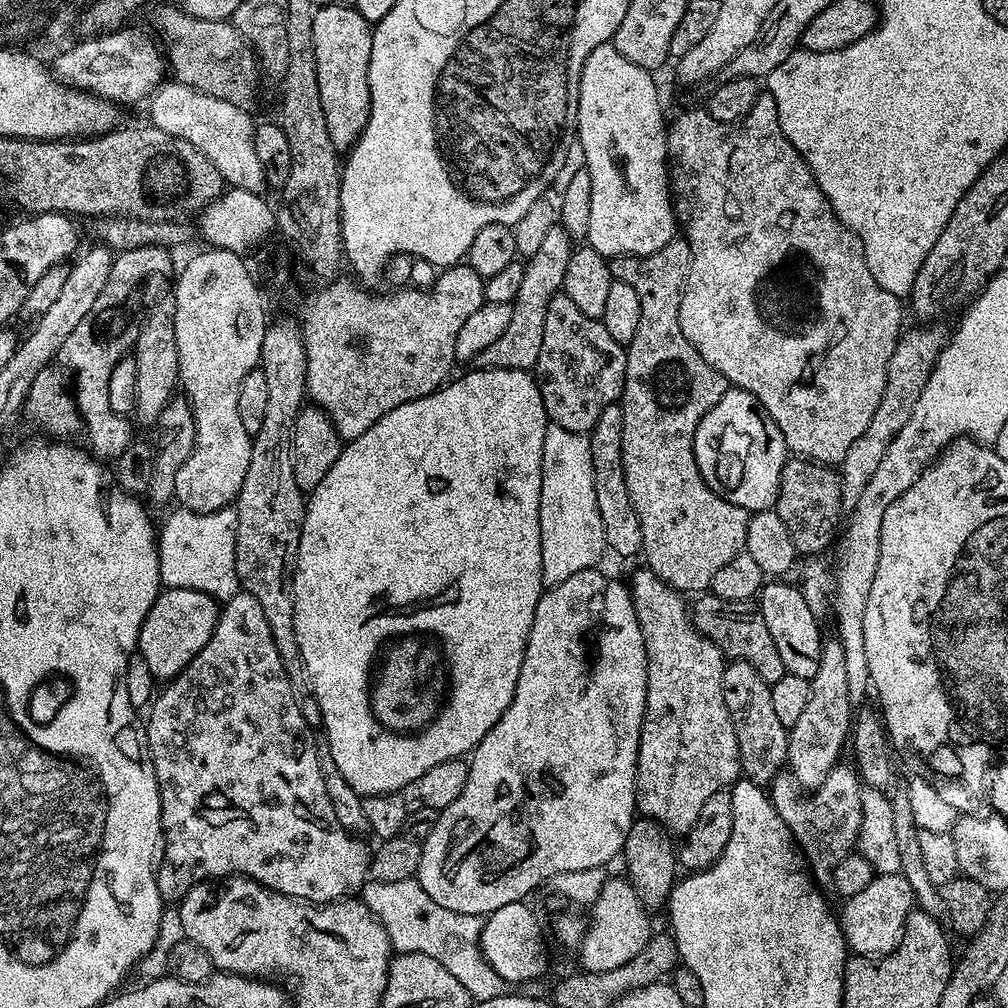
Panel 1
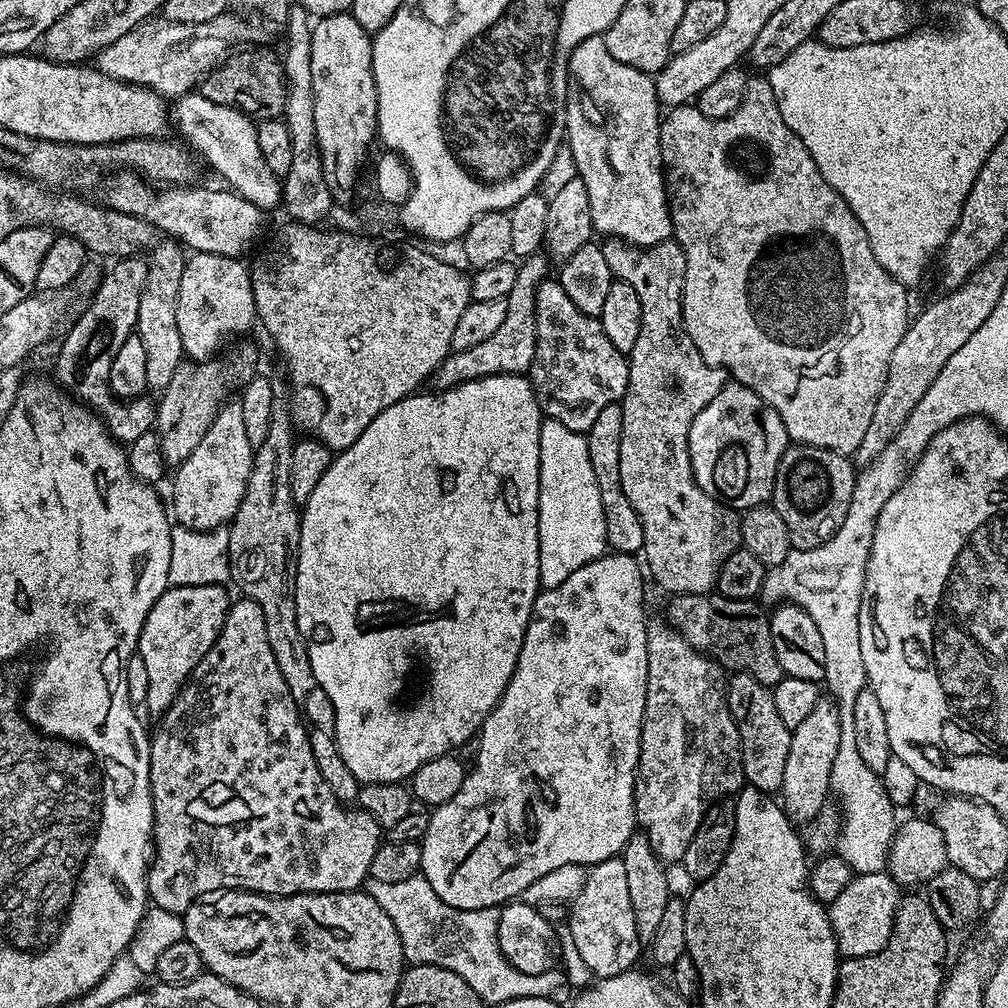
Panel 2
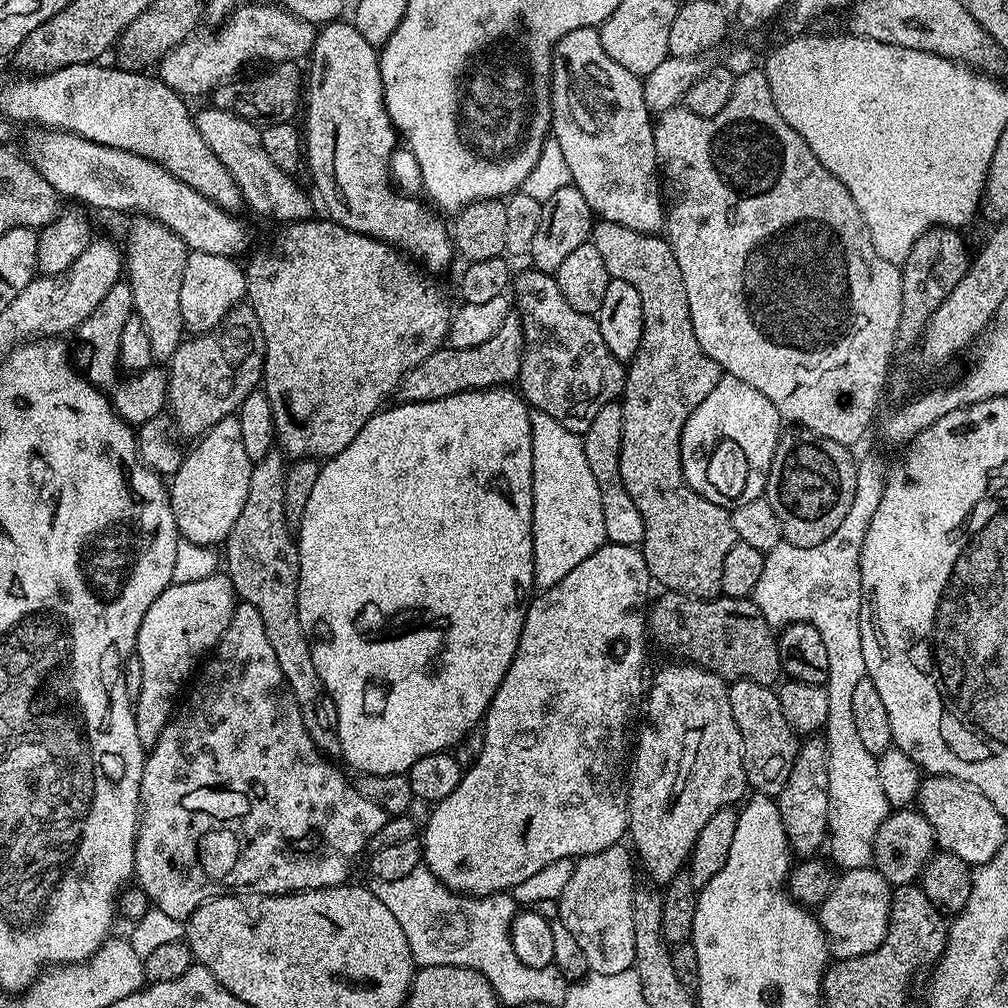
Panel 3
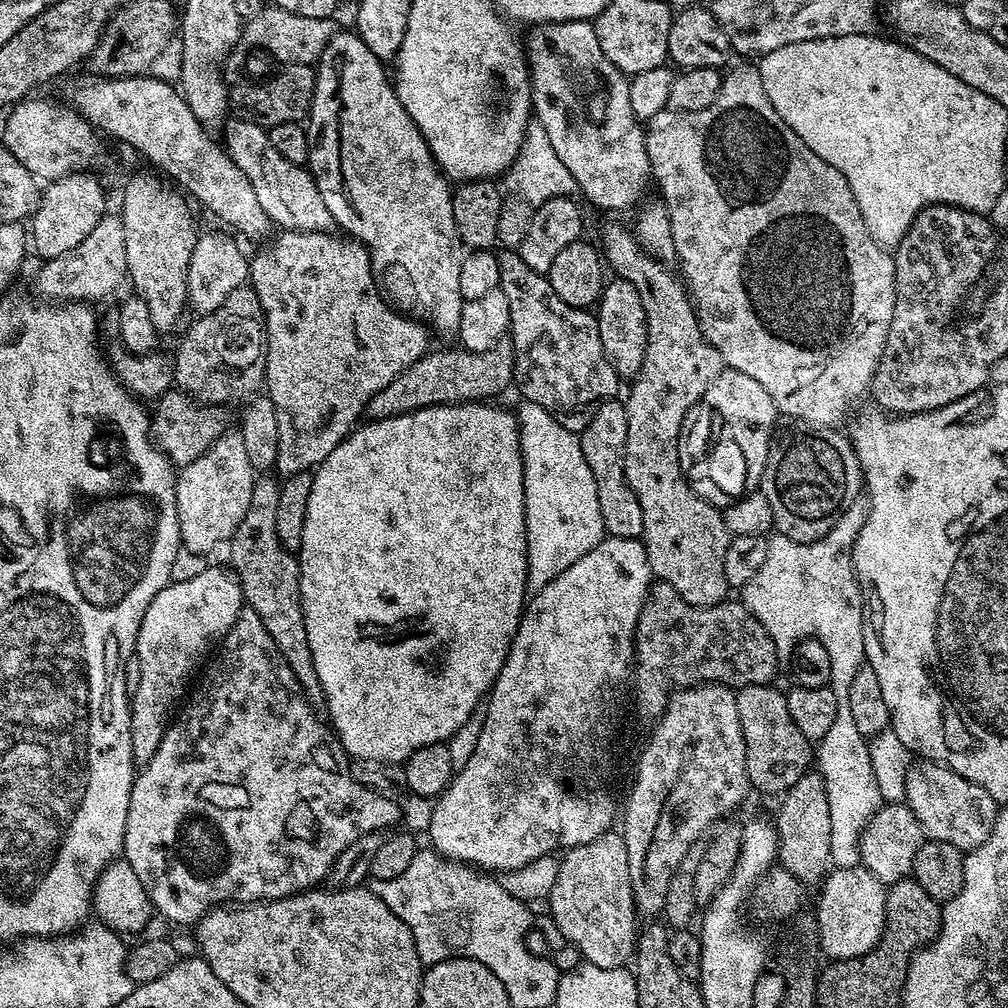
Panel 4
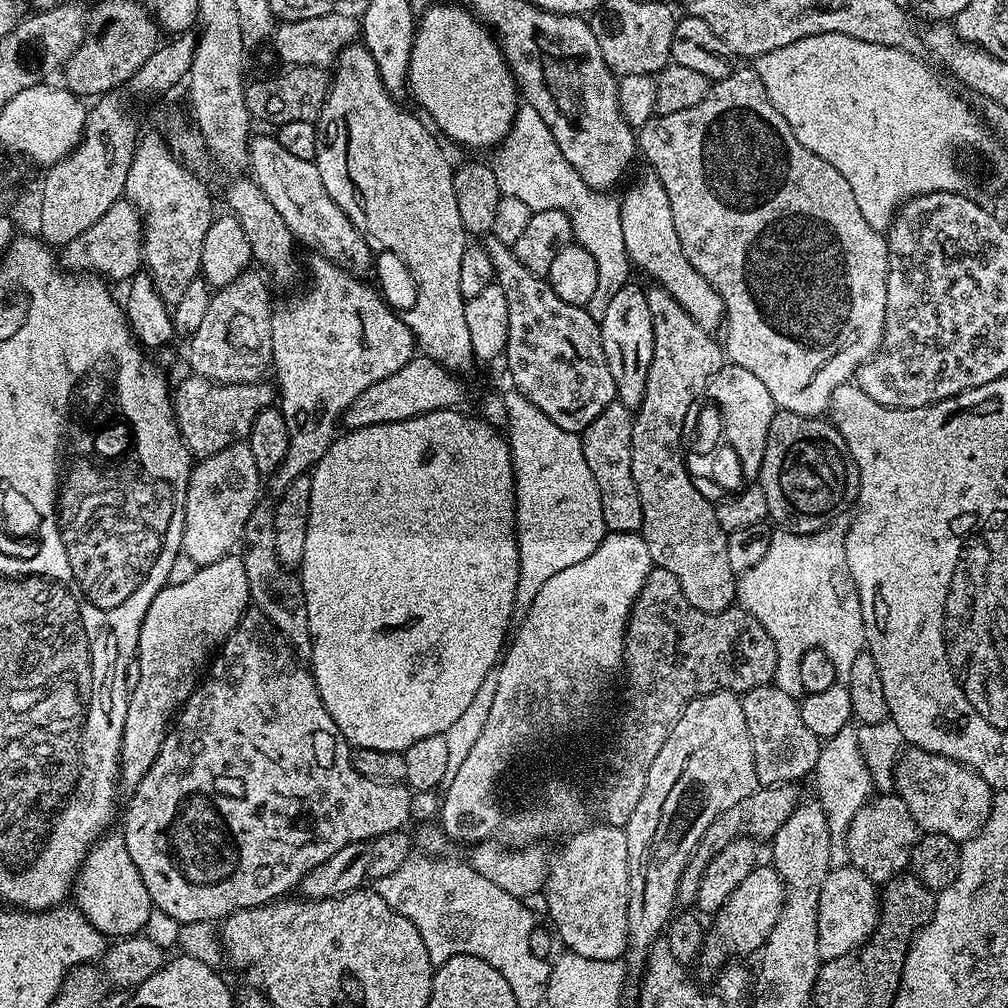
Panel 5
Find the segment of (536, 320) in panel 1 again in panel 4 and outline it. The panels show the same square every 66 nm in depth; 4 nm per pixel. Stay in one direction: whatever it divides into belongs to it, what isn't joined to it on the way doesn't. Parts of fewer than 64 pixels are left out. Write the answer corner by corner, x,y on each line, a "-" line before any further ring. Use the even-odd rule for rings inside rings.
505,338
490,350
481,352
436,352
429,350
425,356
418,358
390,386
382,386
374,398
370,398
366,409
368,420
385,420
414,410
433,408
443,404
471,404
488,402
492,396
500,396
514,384
514,350
511,339

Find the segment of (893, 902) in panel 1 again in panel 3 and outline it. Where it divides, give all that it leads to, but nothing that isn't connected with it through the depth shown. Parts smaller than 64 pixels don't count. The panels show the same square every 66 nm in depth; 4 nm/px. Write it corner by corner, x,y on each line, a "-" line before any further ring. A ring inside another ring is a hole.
872,866
844,870
835,877
830,894
818,905
818,919
828,939
828,951
836,960
870,954
886,938
892,889
887,878

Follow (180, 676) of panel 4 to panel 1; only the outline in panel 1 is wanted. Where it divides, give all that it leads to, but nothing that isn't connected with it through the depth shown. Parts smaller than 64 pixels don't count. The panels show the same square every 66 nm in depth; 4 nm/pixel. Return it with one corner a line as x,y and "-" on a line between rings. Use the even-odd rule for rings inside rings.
189,588
161,591
156,601
148,606
138,641
138,653
146,660
150,674
157,681
167,682
184,671
184,667
198,655
202,646
210,642
210,634
214,634
218,617
218,601
210,594

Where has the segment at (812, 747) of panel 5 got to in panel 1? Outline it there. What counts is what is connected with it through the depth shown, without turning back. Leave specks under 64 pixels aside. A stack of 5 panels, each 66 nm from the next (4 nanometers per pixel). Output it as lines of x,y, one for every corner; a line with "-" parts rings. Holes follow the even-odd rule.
745,660
731,661
725,667
722,678
722,690
726,698
726,710
730,710
730,722
734,722
734,734
738,738
738,754
740,755
740,770
743,779
754,782
761,786
771,785
773,778
788,763
788,733
789,729
782,726
774,710
774,705
770,699
772,686
764,681
762,674
750,666
750,662

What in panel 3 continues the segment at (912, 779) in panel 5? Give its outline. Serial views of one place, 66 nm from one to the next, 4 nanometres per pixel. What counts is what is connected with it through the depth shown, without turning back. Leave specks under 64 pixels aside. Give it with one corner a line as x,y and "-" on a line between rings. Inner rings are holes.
925,775
920,781
918,810
930,822
936,835
936,843
943,851
958,854
969,866
990,862
994,854
1006,843
1005,817
994,810
994,802
976,788
949,776

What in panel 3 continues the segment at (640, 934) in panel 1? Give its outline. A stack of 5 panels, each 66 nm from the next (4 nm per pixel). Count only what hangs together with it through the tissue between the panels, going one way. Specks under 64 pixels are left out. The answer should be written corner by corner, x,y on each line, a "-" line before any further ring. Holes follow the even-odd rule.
623,843
610,846
596,854
579,857
572,865
570,882
559,889
558,903
560,905
559,923
564,923
566,931
572,935
574,943
580,947
588,972
598,974
622,974
622,970
633,967
636,962
634,950
634,894
638,887
636,876
632,873
634,856

